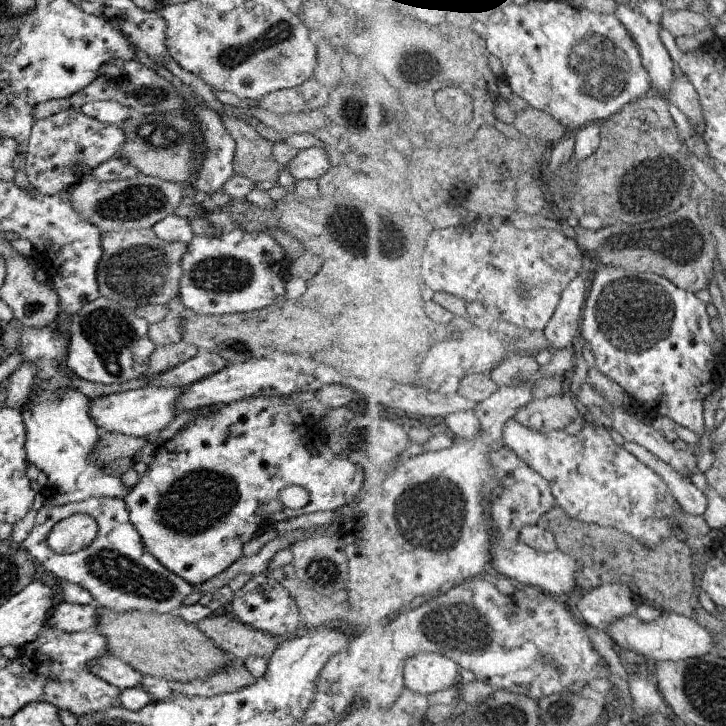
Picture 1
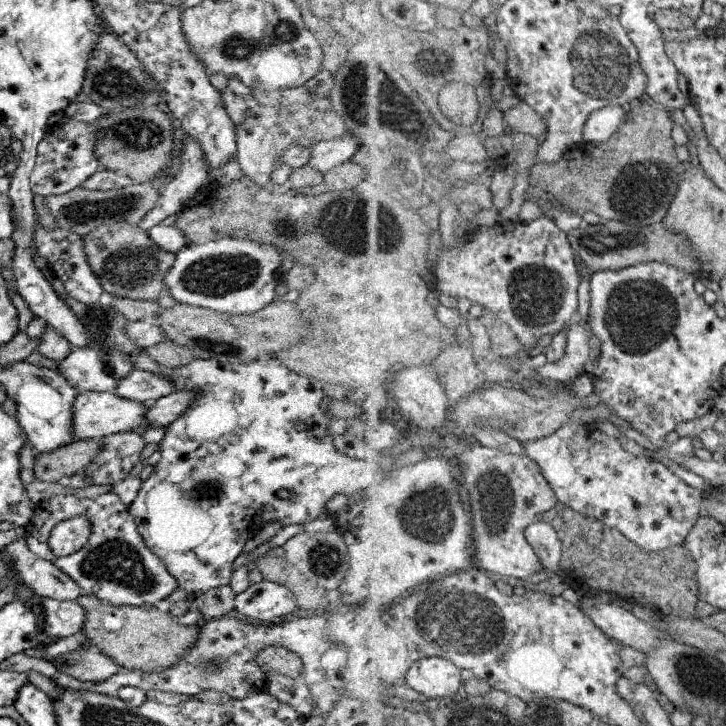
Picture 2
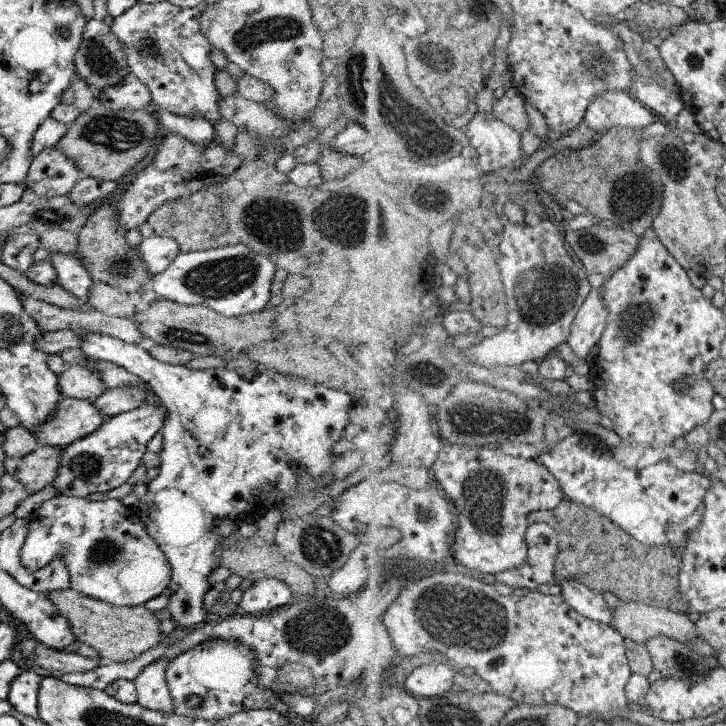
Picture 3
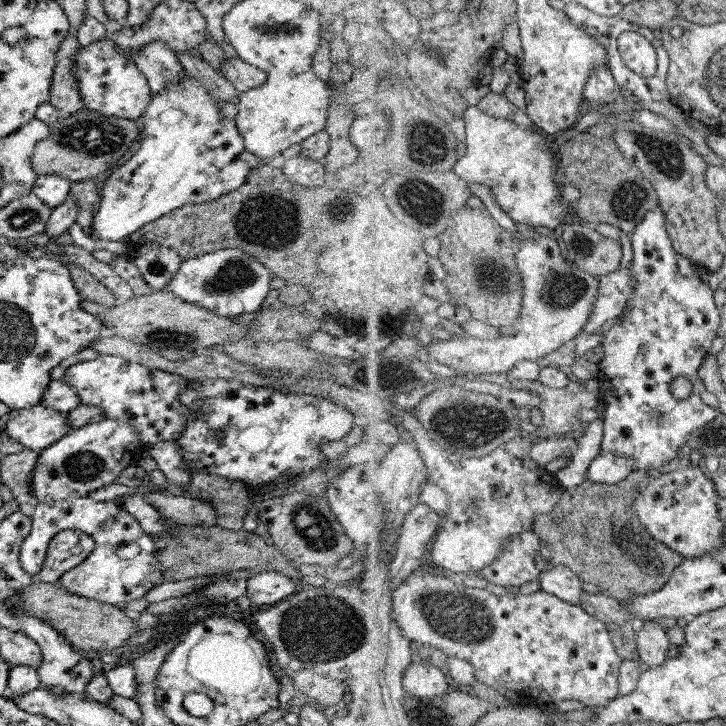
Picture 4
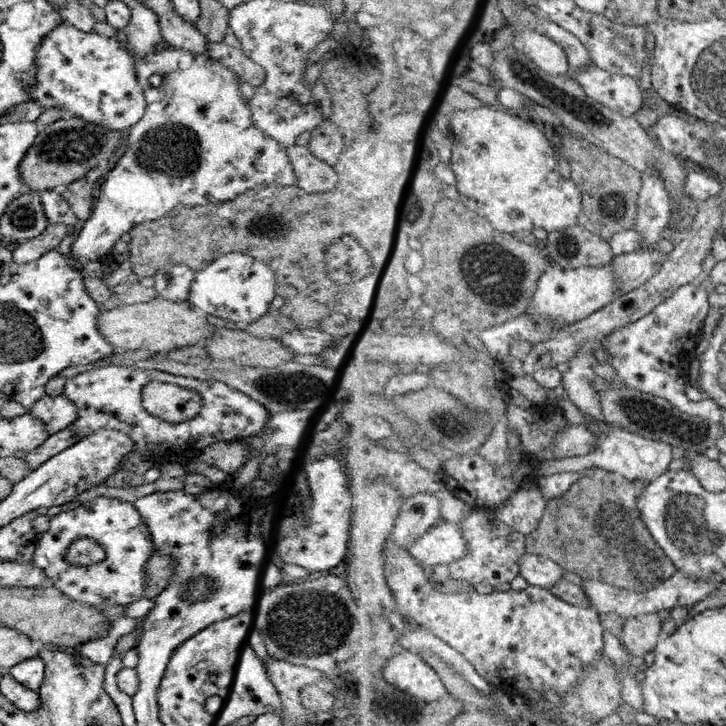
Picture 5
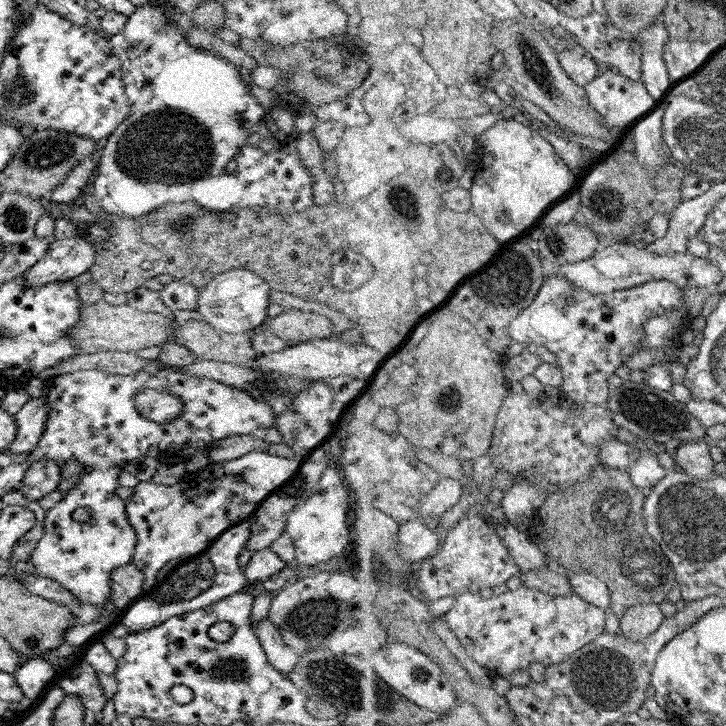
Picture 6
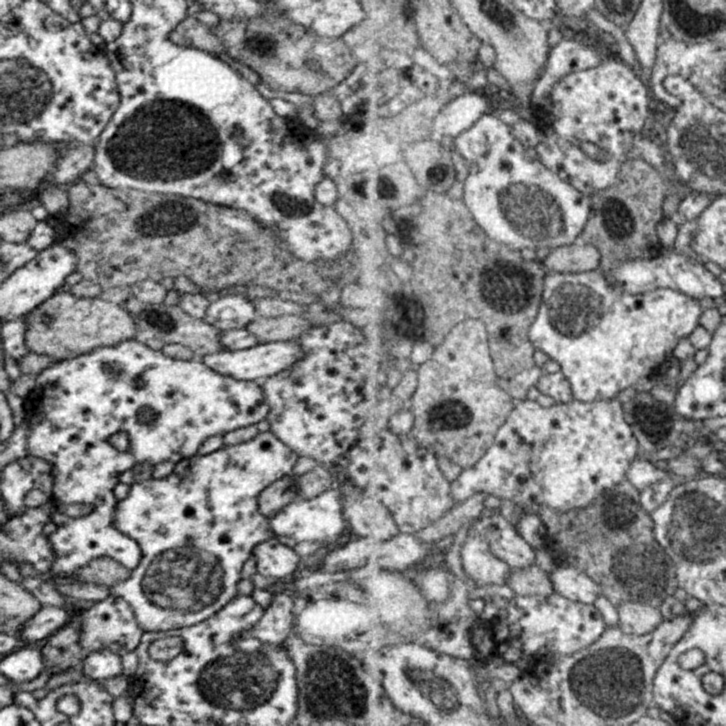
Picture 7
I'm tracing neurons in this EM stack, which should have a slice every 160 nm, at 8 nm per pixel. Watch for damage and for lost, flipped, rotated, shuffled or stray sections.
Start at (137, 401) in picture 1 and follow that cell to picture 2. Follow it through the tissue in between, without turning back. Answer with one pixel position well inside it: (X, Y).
(95, 415)

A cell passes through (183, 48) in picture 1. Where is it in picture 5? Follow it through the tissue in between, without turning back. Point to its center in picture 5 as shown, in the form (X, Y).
(276, 34)

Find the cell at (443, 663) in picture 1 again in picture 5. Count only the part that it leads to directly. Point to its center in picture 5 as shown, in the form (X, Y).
(407, 671)

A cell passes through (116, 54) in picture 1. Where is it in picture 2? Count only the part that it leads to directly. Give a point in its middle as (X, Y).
(14, 56)

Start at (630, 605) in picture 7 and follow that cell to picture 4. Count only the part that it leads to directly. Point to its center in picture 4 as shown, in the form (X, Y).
(654, 649)

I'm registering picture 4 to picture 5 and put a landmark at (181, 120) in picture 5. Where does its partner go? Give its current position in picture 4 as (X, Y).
(175, 118)

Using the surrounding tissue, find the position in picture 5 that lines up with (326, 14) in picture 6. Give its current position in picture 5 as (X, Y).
(329, 11)

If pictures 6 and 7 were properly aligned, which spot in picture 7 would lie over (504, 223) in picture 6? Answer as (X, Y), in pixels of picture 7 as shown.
(494, 213)

